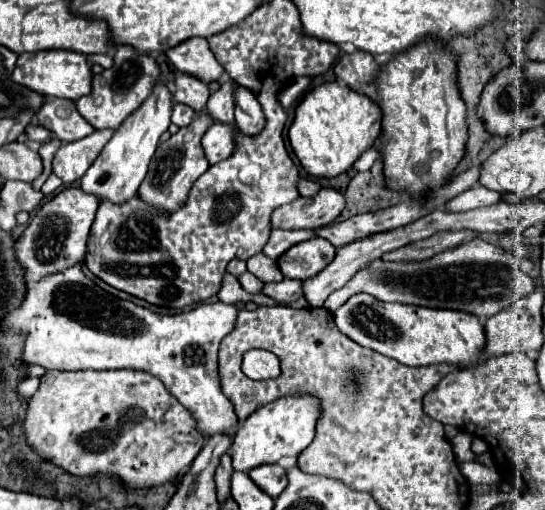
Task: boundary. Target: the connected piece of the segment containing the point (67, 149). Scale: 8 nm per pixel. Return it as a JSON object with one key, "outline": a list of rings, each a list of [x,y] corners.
{"outline":[[[93,131],[91,135],[63,143],[53,157],[53,173],[65,183],[73,183],[85,175],[85,171],[93,165],[105,143],[111,139],[115,131]]]}

